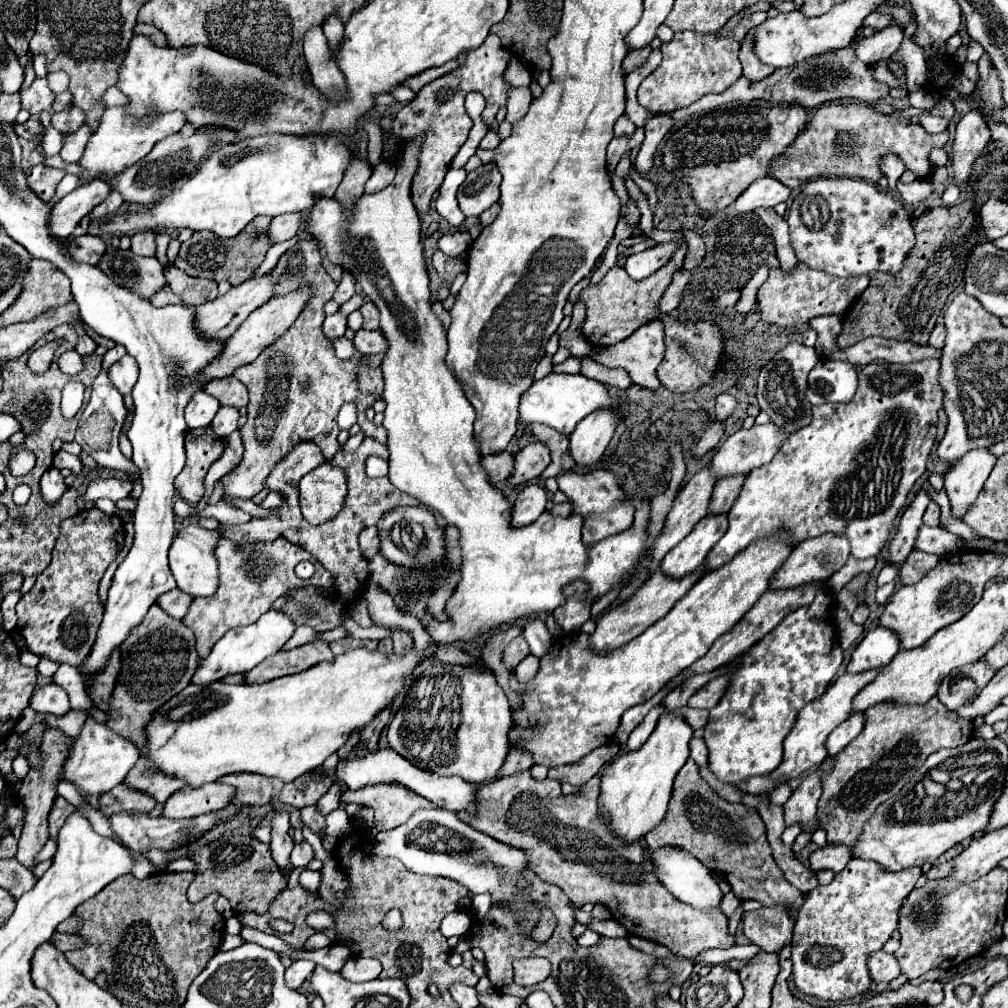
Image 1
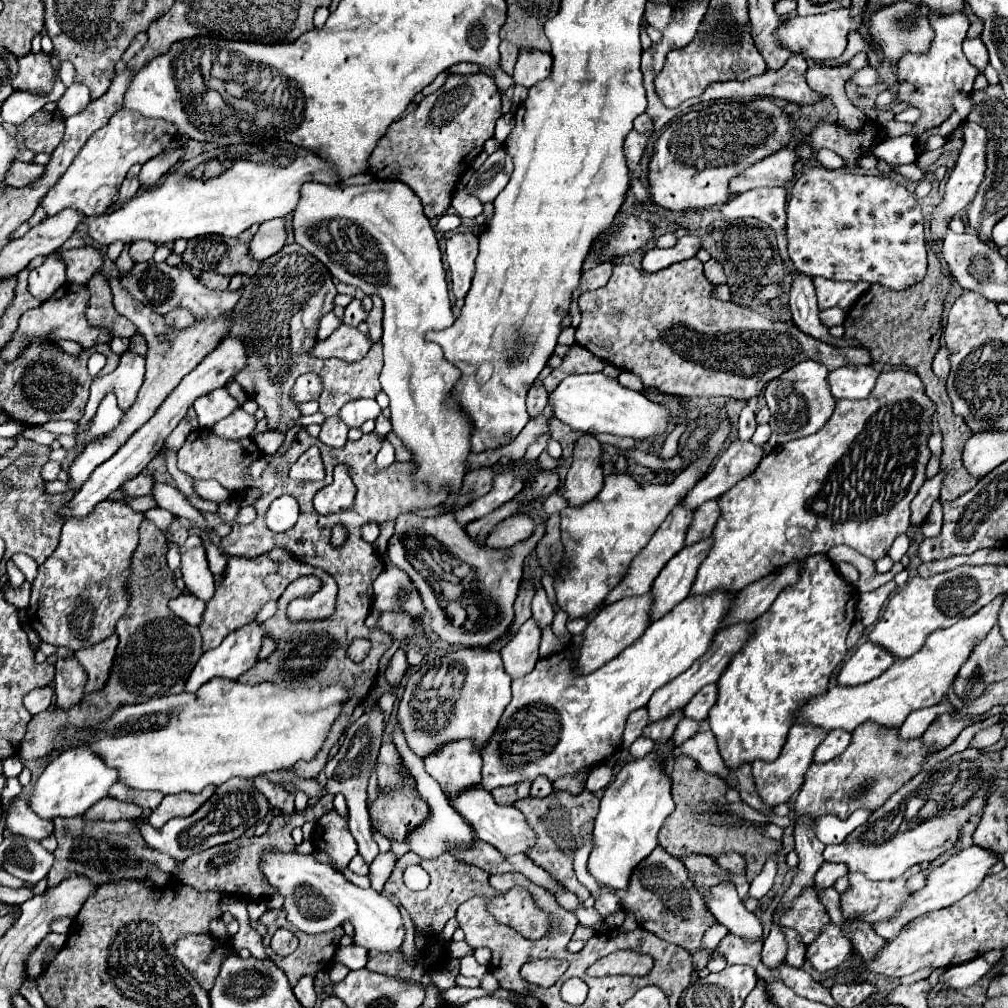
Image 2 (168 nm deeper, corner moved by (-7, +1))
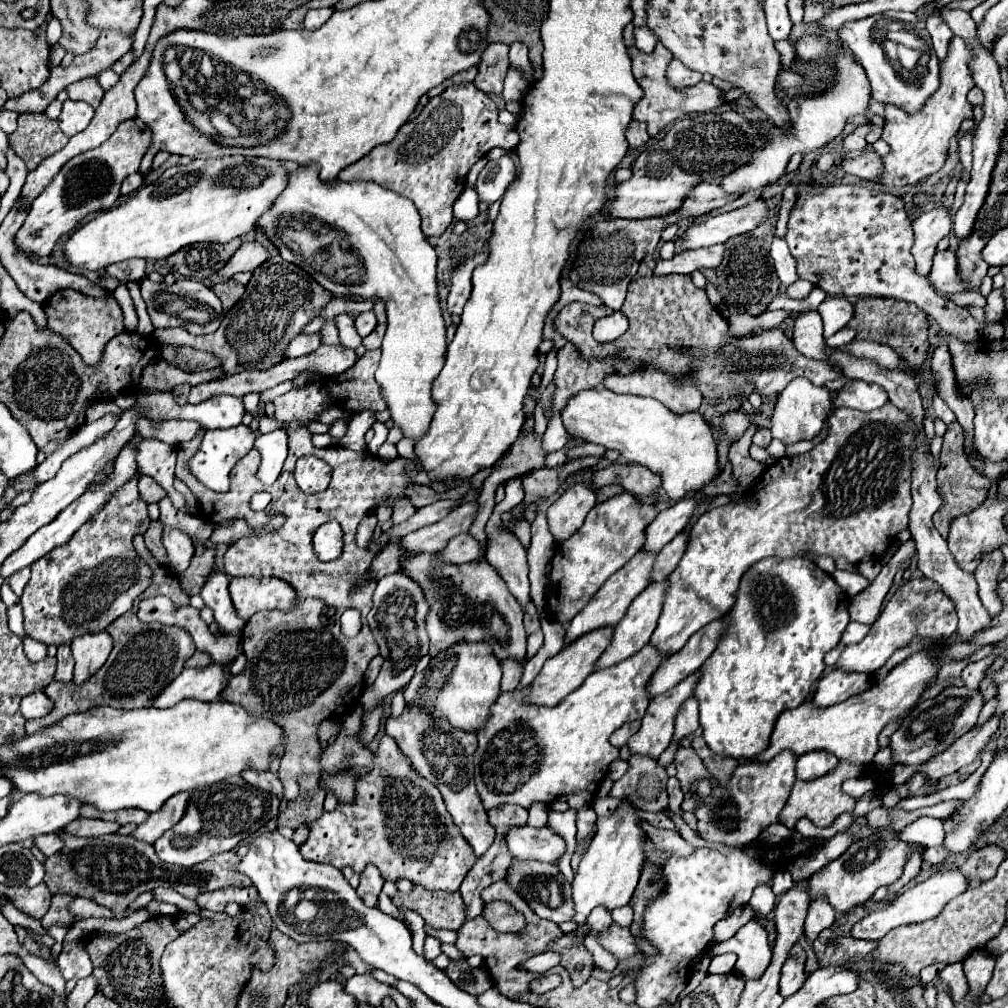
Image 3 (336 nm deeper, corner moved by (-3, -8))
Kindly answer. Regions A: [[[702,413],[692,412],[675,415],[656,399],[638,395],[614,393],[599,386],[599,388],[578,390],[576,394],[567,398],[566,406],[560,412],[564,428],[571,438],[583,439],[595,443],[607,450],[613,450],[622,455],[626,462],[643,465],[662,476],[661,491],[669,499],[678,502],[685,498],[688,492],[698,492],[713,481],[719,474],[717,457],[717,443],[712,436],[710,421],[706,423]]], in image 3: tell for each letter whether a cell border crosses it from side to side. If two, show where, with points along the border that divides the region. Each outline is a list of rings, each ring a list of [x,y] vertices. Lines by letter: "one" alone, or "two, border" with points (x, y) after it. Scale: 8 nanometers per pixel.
A: one

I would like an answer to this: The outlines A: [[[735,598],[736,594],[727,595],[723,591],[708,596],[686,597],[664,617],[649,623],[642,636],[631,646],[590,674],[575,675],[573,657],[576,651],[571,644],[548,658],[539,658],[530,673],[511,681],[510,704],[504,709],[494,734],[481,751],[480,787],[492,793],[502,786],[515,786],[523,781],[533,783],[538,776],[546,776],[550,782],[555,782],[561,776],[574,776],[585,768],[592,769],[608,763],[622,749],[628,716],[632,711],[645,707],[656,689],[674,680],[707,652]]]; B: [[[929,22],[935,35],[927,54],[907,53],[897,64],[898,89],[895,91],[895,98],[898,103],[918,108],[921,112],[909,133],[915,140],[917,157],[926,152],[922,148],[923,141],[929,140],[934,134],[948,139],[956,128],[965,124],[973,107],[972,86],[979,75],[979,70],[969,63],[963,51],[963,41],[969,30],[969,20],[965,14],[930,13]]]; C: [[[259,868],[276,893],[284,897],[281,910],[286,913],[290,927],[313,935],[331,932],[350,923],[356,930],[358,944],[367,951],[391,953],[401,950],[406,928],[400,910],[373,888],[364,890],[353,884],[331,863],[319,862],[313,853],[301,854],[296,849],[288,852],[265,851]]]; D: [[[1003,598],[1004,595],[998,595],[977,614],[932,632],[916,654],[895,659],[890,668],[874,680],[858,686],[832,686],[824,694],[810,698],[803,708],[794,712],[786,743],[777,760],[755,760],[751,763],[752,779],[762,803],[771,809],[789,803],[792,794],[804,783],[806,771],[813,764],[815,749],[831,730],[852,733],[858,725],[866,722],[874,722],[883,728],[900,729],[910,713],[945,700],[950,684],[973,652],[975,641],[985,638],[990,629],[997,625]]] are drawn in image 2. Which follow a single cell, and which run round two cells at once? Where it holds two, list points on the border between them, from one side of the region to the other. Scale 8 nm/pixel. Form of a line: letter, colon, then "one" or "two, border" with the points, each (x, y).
A: one
B: one
C: one
D: two, border (792, 724), (808, 724), (819, 727), (827, 732)

